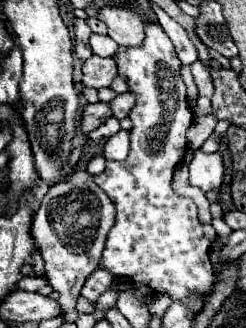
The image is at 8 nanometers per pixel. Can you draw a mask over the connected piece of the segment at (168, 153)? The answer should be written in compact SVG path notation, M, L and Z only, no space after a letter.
M144 22L146 38L142 46L136 48L118 48L114 60L118 64L118 74L128 80L128 88L138 96L136 106L130 112L132 130L130 130L130 154L124 162L106 162L102 174L94 176L94 182L112 198L116 204L116 224L112 226L106 248L100 258L100 266L108 268L116 278L130 278L132 282L148 284L154 292L168 292L174 300L184 300L192 310L202 310L204 302L198 298L212 284L212 262L208 260L208 248L216 240L214 228L202 226L196 218L198 210L190 198L182 198L172 190L172 174L174 168L182 162L188 146L186 146L186 130L192 124L192 110L186 98L186 86L180 76L180 60L176 58L176 50L172 40L164 30L160 30L158 22Z

